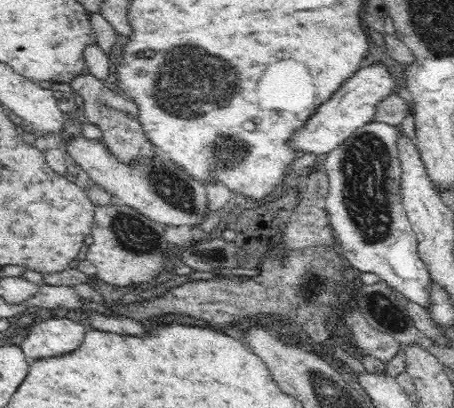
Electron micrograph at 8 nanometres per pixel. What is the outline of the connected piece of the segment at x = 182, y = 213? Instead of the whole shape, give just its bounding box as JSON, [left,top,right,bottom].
[63,134,209,227]

